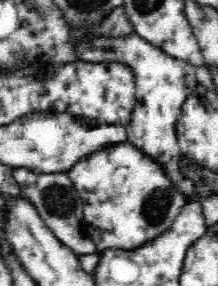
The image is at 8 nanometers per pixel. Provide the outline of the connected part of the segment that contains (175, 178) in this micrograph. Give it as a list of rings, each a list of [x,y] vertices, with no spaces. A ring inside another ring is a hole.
[[[136,32],[127,38],[98,39],[81,44],[81,60],[89,63],[117,63],[129,68],[135,83],[136,104],[133,108],[129,127],[126,128],[128,142],[143,152],[150,160],[157,162],[173,189],[185,197],[187,202],[195,200],[195,181],[183,175],[182,152],[177,139],[177,122],[185,100],[195,92],[199,85],[195,76],[195,67],[187,61],[173,58],[160,48],[149,44]]]

